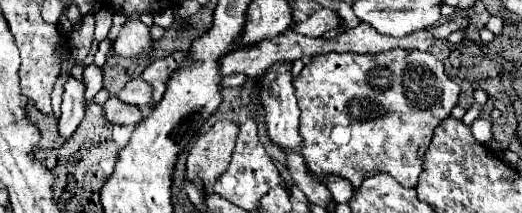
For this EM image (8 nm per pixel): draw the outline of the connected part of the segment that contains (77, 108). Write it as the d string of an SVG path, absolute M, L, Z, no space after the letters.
M70 77L64 85L64 101L62 101L62 117L58 121L58 133L66 141L72 137L76 127L84 117L84 81Z

